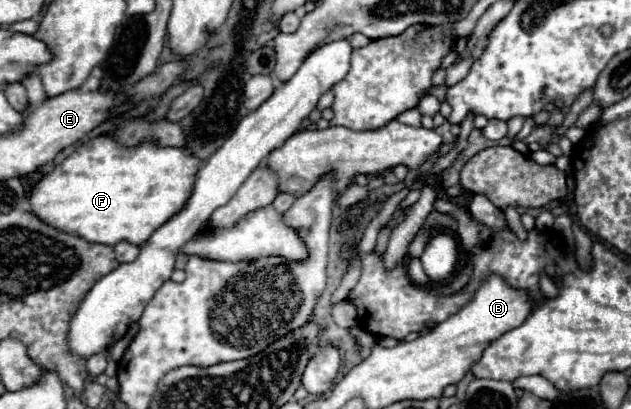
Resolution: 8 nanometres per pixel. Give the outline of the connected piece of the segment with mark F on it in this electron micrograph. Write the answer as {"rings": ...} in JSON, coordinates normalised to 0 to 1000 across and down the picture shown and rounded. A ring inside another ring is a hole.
{"rings":[[[152,333],[152,337],[139,342],[139,347],[130,347],[95,406],[86,411],[86,421],[70,430],[54,455],[54,465],[48,474],[48,509],[67,543],[76,543],[79,553],[89,553],[89,557],[95,557],[101,567],[124,572],[124,577],[130,577],[139,592],[155,592],[155,597],[168,597],[168,601],[184,601],[187,592],[206,592],[206,597],[216,597],[216,601],[228,601],[235,592],[235,582],[244,572],[247,557],[254,557],[260,543],[266,543],[273,528],[279,528],[295,504],[298,484],[304,479],[304,460],[307,460],[307,440],[311,440],[314,411],[317,411],[317,386],[298,377],[292,362],[273,362],[273,357],[260,362],[260,357],[250,357],[244,347],[231,347],[231,342],[216,352],[216,357],[193,357],[177,333]]]}

